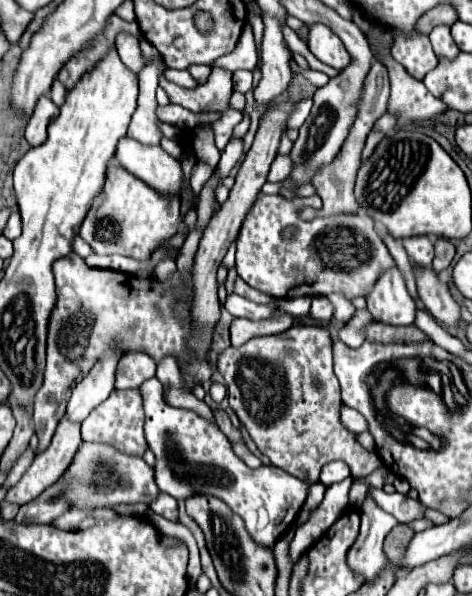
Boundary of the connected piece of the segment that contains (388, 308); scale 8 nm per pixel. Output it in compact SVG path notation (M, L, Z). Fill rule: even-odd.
M399 267L385 269L367 297L373 319L389 325L413 325L415 301L411 299Z

